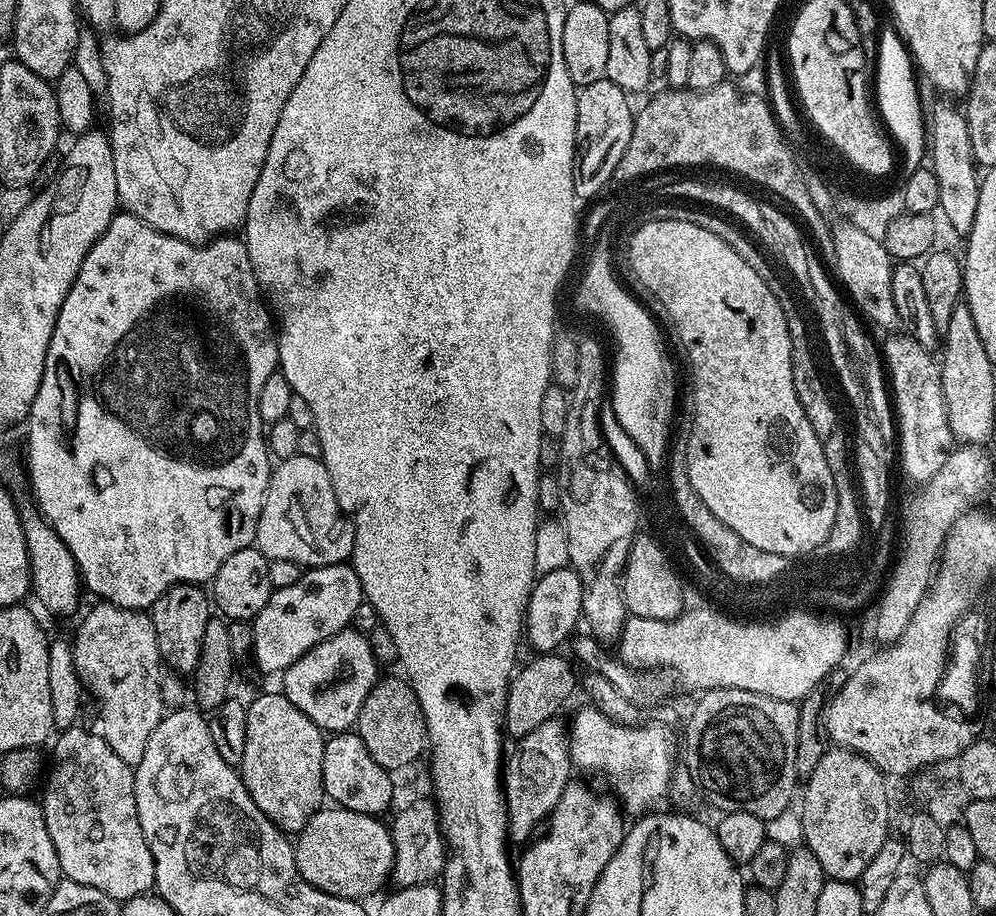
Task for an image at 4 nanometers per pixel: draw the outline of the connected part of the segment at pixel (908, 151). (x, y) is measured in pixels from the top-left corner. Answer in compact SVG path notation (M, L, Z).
M892 26L881 29L879 40L879 54L874 61L874 102L891 139L895 145L904 152L905 173L912 172L921 167L923 156L925 159L928 148L928 136L926 133L926 120L922 118L922 108L918 96L918 86L914 78L916 68L911 53L908 51L903 37Z

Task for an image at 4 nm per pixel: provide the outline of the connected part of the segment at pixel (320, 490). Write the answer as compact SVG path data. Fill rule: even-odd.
M299 454L271 469L254 546L267 560L298 562L301 569L343 564L352 555L352 525L342 515L323 460Z

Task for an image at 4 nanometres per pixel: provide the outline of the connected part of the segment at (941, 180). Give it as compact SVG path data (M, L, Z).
M940 108L933 114L932 120L930 116L930 167L938 178L939 211L944 212L949 226L960 235L960 238L967 237L969 230L974 226L974 214L978 210L980 180L971 152L968 121L961 113L959 116L948 108Z

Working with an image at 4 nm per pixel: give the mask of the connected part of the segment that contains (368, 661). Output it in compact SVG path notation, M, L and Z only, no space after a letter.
M342 631L315 644L282 673L284 696L325 733L347 732L355 725L362 702L378 679L376 656L367 638L363 631Z

